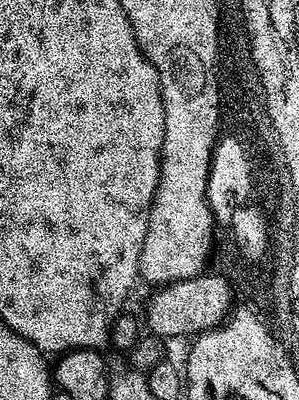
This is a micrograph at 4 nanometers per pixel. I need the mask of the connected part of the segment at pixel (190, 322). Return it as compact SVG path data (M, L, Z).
M204 272L195 278L158 287L147 302L146 329L160 340L183 338L186 334L198 336L205 330L214 330L227 318L233 305L232 285L222 273L219 274Z

